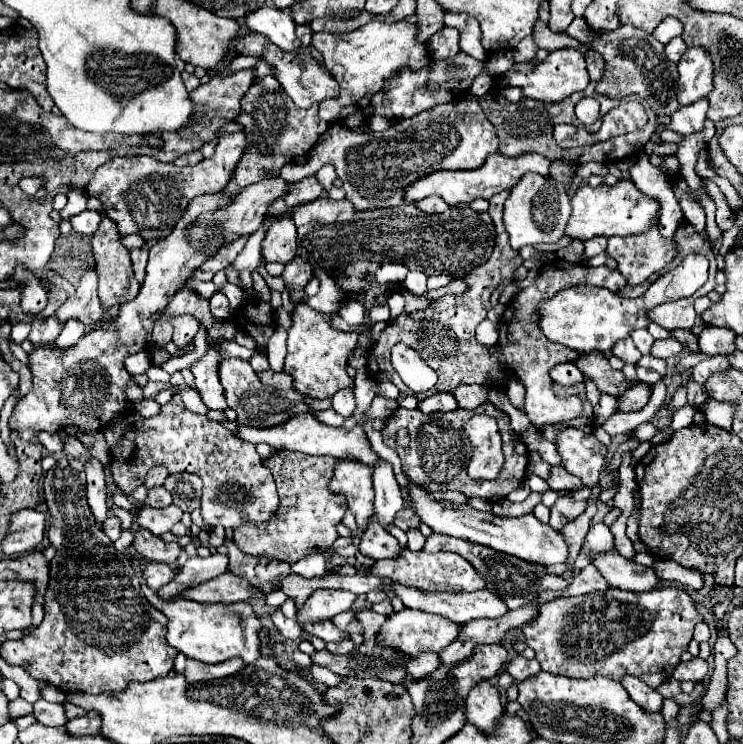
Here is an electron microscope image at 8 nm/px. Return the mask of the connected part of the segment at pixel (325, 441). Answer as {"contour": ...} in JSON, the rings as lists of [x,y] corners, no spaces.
{"contour":[[[298,413],[298,415],[290,417],[288,421],[274,425],[274,427],[266,427],[266,429],[238,425],[236,437],[244,439],[248,443],[254,443],[254,445],[256,443],[268,443],[276,451],[288,449],[288,451],[300,451],[306,455],[330,455],[334,459],[352,459],[352,461],[358,461],[362,465],[370,465],[370,467],[376,467],[376,463],[382,461],[378,457],[378,453],[372,449],[366,433],[362,429],[362,423],[356,423],[356,427],[352,431],[346,431],[346,429],[330,427],[330,425],[318,421],[318,417],[310,415],[310,413]]]}

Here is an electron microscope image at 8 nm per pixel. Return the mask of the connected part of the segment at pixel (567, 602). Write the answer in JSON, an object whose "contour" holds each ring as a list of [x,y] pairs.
{"contour":[[[612,587],[606,591],[594,591],[590,595],[586,593],[580,597],[562,597],[544,603],[538,617],[530,621],[522,629],[522,633],[526,637],[526,645],[536,651],[536,659],[542,665],[542,671],[576,679],[590,679],[594,675],[602,675],[616,681],[624,675],[634,675],[646,685],[658,687],[672,677],[674,667],[680,663],[680,655],[692,641],[692,633],[698,621],[702,621],[702,615],[698,613],[686,589],[664,587],[634,593]]]}

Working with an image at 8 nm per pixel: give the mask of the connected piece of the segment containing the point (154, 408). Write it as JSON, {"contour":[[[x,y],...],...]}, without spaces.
{"contour":[[[144,399],[136,405],[136,411],[142,415],[142,417],[154,417],[160,413],[160,403],[156,403],[154,399]]]}

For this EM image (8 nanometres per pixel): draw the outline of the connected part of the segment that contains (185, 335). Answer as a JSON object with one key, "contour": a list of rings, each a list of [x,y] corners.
{"contour":[[[180,315],[178,319],[174,319],[172,325],[174,325],[174,337],[172,337],[172,341],[174,341],[174,345],[178,347],[180,355],[184,355],[186,345],[192,343],[194,335],[196,335],[198,329],[200,329],[200,323],[198,323],[192,315]]]}

